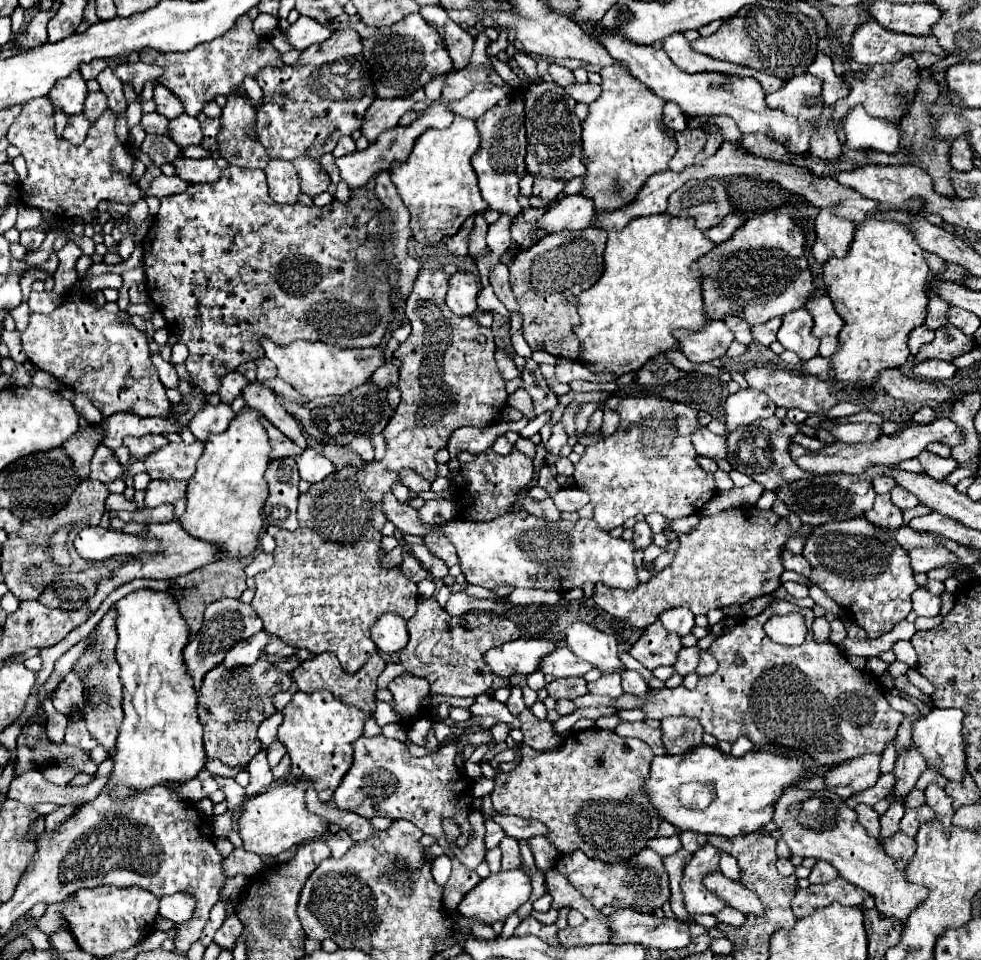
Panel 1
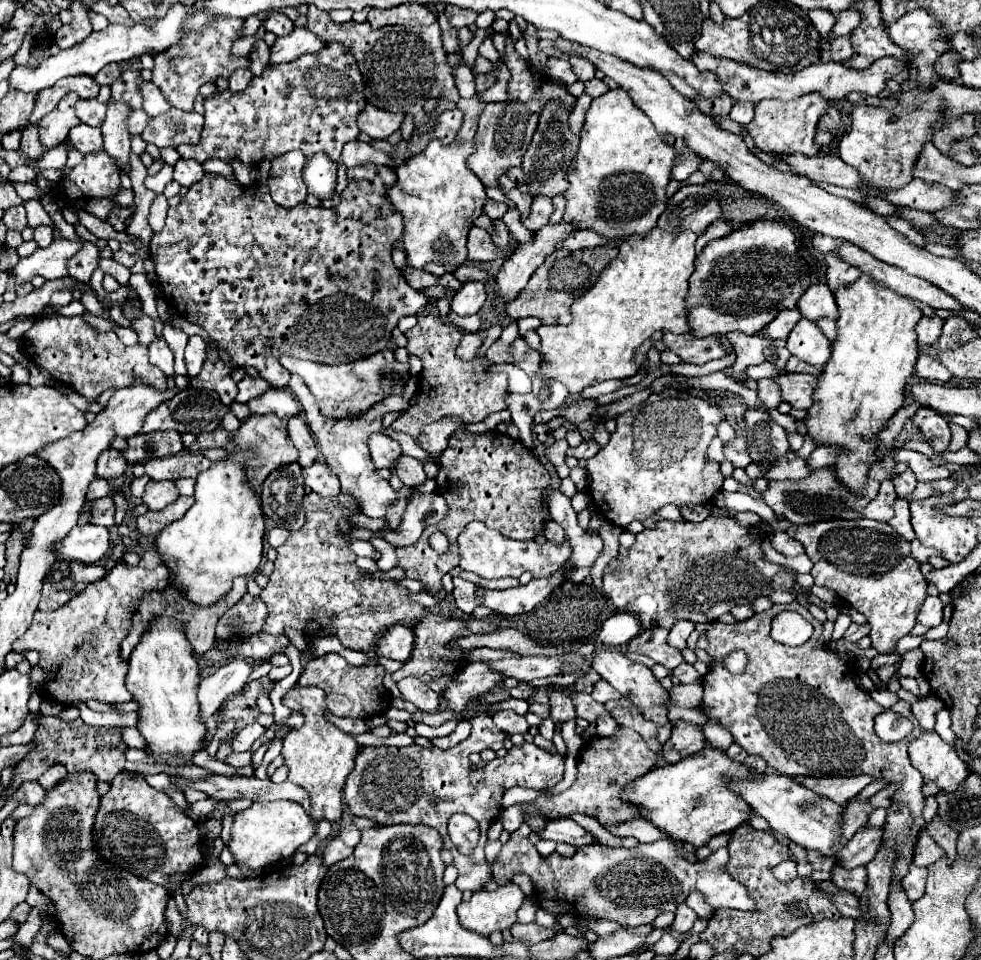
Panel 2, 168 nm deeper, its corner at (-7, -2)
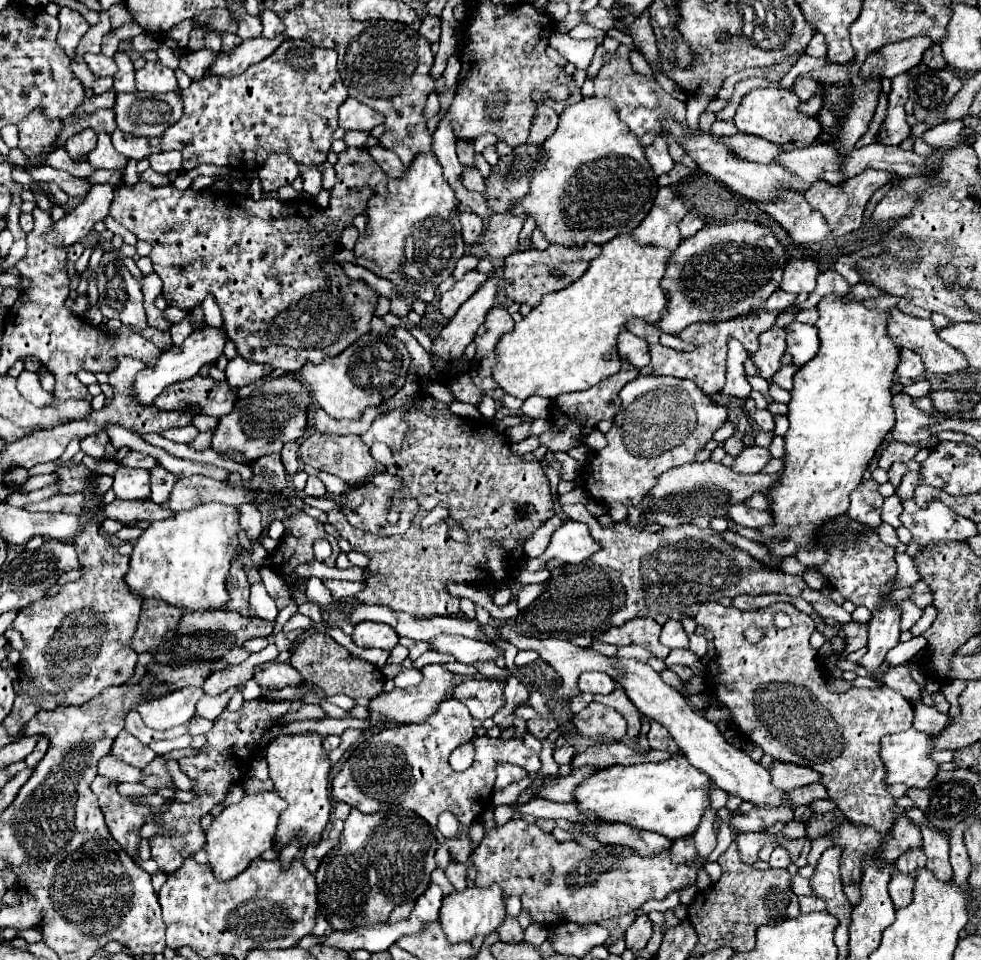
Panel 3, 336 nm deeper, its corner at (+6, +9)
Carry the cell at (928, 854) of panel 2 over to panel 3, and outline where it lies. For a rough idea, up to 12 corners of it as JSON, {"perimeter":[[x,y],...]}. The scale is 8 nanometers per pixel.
{"perimeter":[[914,848],[896,860],[902,874],[916,876],[926,864],[922,848]]}

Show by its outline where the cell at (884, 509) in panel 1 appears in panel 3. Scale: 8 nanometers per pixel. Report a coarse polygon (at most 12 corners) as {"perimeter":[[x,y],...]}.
{"perimeter":[[896,494],[884,498],[882,522],[902,526],[902,502]]}

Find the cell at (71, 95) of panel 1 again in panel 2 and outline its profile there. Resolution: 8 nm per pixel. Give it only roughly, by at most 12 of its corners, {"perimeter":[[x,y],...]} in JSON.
{"perimeter":[[67,93],[51,113],[37,121],[47,149],[61,145],[81,123],[77,93]]}

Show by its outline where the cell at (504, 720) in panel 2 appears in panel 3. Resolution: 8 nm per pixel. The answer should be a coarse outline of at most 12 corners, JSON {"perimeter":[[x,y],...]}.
{"perimeter":[[506,678],[506,706],[494,716],[500,724],[514,706],[530,696],[520,678]]}

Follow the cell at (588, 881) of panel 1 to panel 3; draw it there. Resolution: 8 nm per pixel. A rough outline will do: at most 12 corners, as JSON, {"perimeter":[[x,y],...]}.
{"perimeter":[[524,820],[472,854],[532,922],[598,924],[696,884],[670,852],[590,852]]}

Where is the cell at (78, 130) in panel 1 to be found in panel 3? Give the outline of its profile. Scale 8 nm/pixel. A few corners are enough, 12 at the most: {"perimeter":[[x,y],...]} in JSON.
{"perimeter":[[90,128],[64,142],[70,158],[86,158],[96,146]]}

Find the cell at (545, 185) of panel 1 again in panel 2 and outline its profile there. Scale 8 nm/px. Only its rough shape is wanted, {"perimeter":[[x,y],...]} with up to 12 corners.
{"perimeter":[[537,195],[531,215],[523,219],[529,231],[549,223],[553,215],[553,199]]}

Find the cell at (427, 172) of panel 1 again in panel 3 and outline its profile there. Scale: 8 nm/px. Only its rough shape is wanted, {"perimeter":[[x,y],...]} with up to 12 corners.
{"perimeter":[[434,154],[370,198],[354,262],[430,304],[464,256]]}

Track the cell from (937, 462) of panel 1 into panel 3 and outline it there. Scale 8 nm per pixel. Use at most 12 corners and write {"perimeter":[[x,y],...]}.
{"perimeter":[[916,460],[896,462],[888,470],[888,482],[898,488],[902,476],[920,470]]}

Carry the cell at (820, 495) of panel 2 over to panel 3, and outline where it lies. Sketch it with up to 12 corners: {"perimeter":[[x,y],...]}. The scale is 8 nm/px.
{"perimeter":[[718,462],[666,470],[644,494],[646,524],[708,528],[774,474]]}

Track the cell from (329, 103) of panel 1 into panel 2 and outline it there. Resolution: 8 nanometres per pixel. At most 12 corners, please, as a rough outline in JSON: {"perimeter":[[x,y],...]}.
{"perimeter":[[351,51],[269,65],[205,99],[185,159],[339,161],[367,105]]}

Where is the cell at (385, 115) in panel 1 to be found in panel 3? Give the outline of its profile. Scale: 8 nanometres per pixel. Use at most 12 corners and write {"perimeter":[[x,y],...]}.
{"perimeter":[[348,98],[338,108],[344,130],[370,132],[384,124],[382,114]]}

